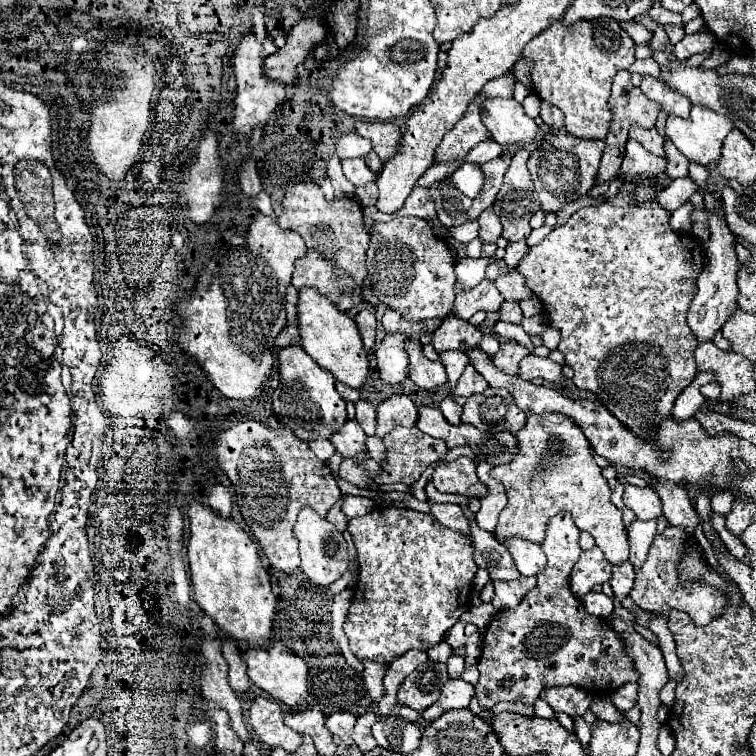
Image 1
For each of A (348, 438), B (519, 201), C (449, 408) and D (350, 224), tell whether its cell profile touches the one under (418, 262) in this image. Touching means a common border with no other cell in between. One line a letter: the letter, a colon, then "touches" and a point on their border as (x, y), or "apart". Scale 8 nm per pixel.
A: apart
B: apart
C: apart
D: touches (365, 256)

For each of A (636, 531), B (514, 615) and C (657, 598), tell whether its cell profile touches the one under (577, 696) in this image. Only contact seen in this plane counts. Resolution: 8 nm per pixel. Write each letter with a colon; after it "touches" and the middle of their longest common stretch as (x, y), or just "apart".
A: apart
B: touches (567, 685)
C: apart

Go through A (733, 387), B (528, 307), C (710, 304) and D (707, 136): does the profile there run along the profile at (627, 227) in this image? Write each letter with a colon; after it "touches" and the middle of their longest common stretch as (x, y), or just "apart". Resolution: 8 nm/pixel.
A: touches (694, 358)
B: touches (541, 302)
C: touches (694, 296)
D: apart

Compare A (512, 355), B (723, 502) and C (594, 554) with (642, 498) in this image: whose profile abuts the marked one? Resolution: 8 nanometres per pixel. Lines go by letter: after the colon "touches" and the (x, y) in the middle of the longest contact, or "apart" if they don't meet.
A: apart
B: apart
C: apart

